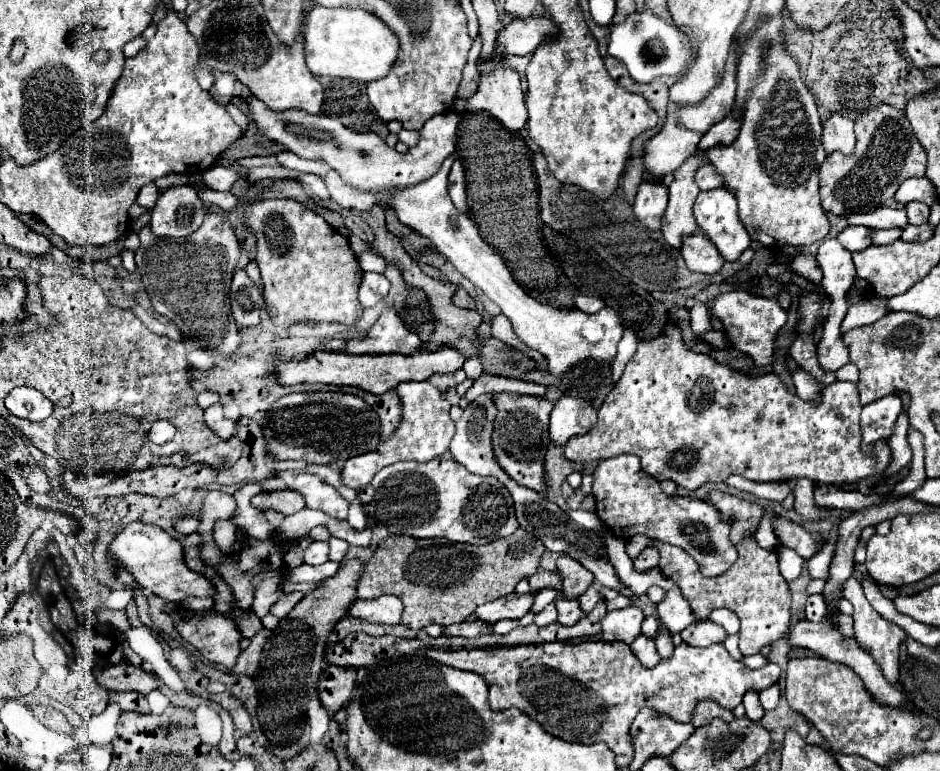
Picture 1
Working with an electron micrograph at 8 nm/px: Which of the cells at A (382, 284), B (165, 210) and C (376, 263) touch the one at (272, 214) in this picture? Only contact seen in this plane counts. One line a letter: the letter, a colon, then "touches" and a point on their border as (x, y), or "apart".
A: touches (358, 290)
B: touches (199, 197)
C: touches (359, 264)

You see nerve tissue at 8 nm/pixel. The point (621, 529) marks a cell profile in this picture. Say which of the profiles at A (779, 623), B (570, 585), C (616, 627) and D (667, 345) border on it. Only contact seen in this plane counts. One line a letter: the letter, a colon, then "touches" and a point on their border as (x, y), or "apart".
A: touches (689, 554)
B: apart
C: apart
D: touches (639, 460)

